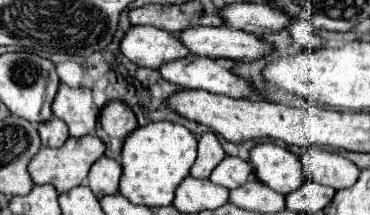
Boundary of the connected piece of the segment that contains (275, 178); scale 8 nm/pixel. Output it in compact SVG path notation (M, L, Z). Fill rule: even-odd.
M273 142L257 144L251 150L249 162L253 166L255 176L283 196L301 188L303 182L307 180L301 158Z

